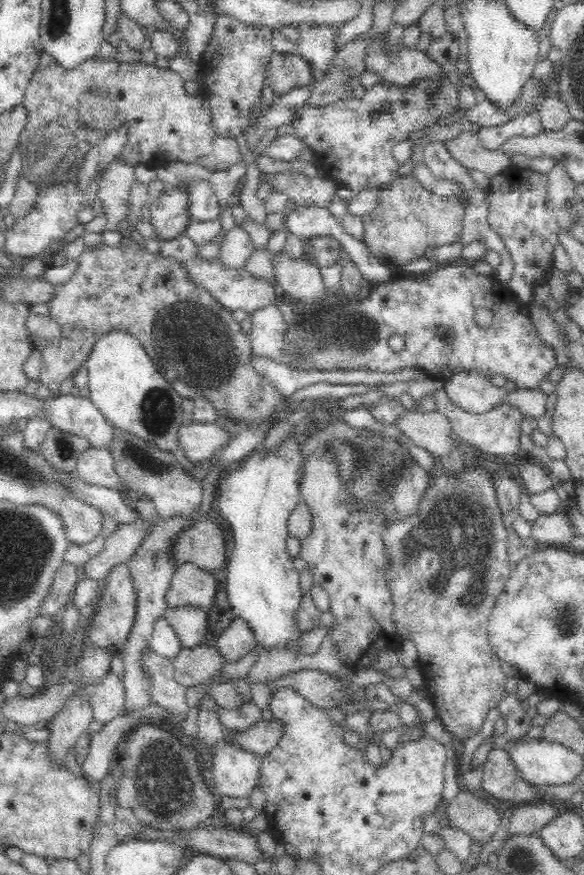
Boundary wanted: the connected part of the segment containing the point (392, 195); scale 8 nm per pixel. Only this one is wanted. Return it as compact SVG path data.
M412 173L408 176L402 174L386 187L376 189L376 197L378 197L378 204L361 219L363 220L363 241L382 264L394 269L420 258L424 255L427 247L436 248L443 244L461 240L466 204L461 202L459 196L441 197L434 193L431 194L425 190L418 178Z

